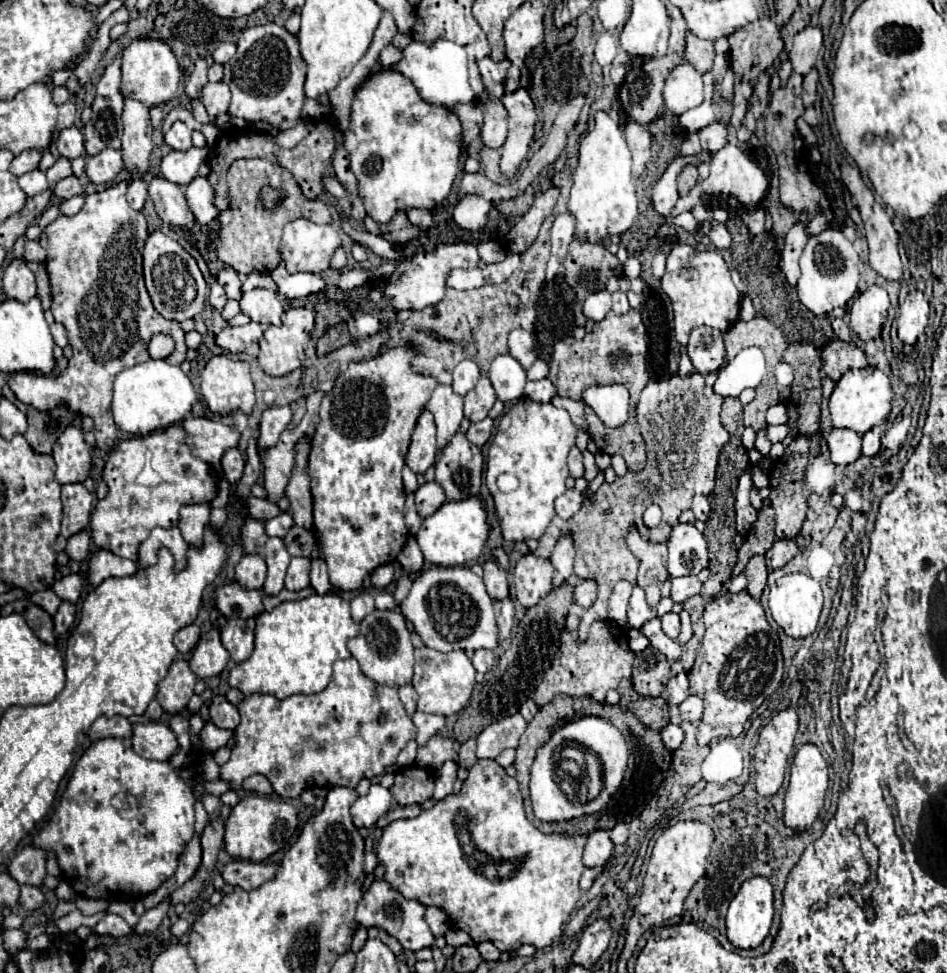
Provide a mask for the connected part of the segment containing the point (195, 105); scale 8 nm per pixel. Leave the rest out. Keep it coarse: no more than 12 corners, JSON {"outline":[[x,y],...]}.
{"outline":[[198,98],[190,102],[192,114],[198,122],[214,124]]}

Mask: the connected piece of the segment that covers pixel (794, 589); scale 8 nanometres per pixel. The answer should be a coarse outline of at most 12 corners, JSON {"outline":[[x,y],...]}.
{"outline":[[808,574],[770,588],[772,618],[788,636],[814,634],[822,588]]}

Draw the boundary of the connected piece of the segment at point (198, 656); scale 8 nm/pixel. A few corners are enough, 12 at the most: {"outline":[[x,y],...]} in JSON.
{"outline":[[220,630],[200,638],[190,658],[198,678],[218,676],[230,654]]}

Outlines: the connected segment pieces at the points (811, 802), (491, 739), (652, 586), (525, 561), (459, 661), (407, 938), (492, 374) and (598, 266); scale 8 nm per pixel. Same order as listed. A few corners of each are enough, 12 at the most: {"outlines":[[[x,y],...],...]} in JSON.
{"outlines":[[[804,744],[786,790],[786,828],[804,832],[824,806],[826,760]],[[508,716],[480,732],[478,758],[518,748],[528,722]],[[632,524],[628,548],[640,560],[638,586],[650,608],[660,602],[668,578],[666,542],[644,540]],[[532,552],[514,566],[518,602],[528,608],[552,590],[550,560]],[[416,648],[420,710],[452,716],[468,702],[476,670],[464,650]],[[372,882],[356,922],[386,930],[412,952],[434,936],[424,906]],[[510,354],[492,360],[498,400],[524,396],[526,370]],[[574,238],[564,258],[566,282],[582,302],[622,276],[622,264],[602,244]]]}

